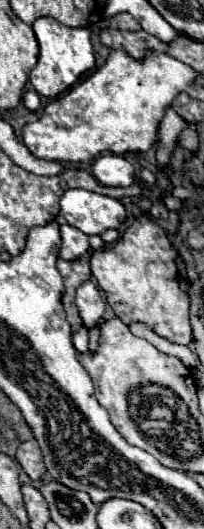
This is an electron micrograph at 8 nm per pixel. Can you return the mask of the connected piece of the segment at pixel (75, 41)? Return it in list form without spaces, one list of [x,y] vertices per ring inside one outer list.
[[[38,18],[34,24],[34,34],[40,44],[40,56],[36,68],[30,72],[30,84],[44,98],[56,98],[66,92],[86,70],[94,68],[94,50],[90,44],[88,28],[70,28],[54,18]]]

